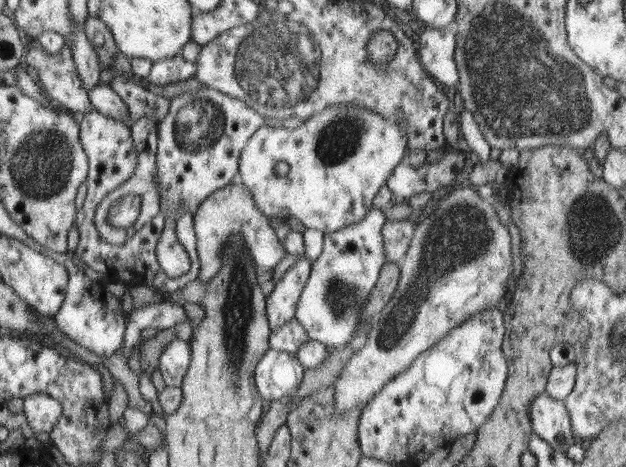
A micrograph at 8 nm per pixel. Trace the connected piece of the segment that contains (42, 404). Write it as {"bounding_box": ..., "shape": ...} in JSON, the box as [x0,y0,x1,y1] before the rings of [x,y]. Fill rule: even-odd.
{"bounding_box":[23,393,62,433],"shape":[[[43,393],[30,395],[23,400],[23,414],[28,425],[35,431],[50,433],[62,413],[61,403]]]}

